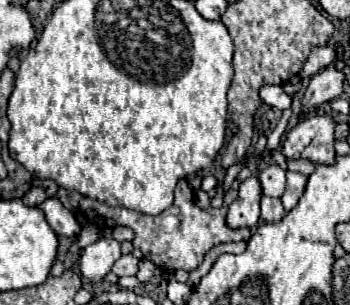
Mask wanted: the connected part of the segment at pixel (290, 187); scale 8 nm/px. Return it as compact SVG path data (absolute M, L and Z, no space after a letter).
M286 172L286 178L288 178L288 184L286 184L286 192L282 196L282 204L284 204L284 210L290 212L298 204L300 196L304 194L308 178L298 172Z

